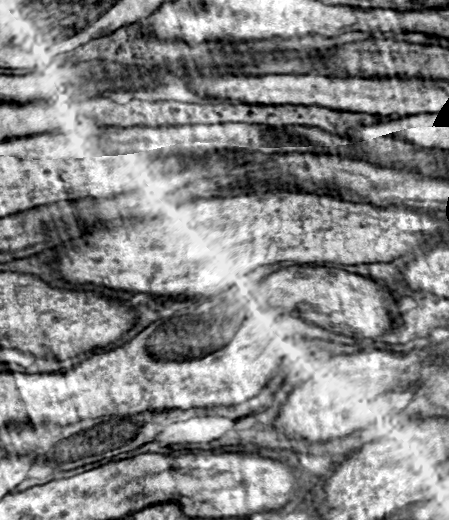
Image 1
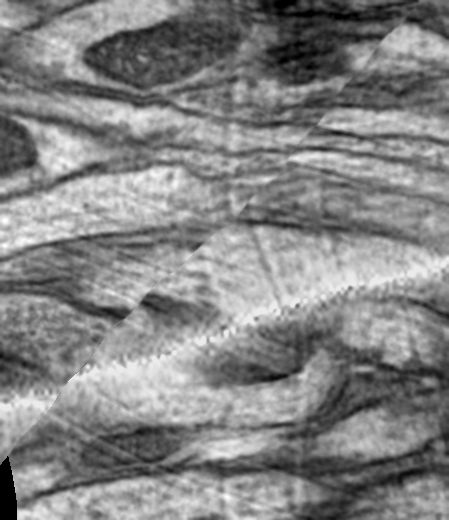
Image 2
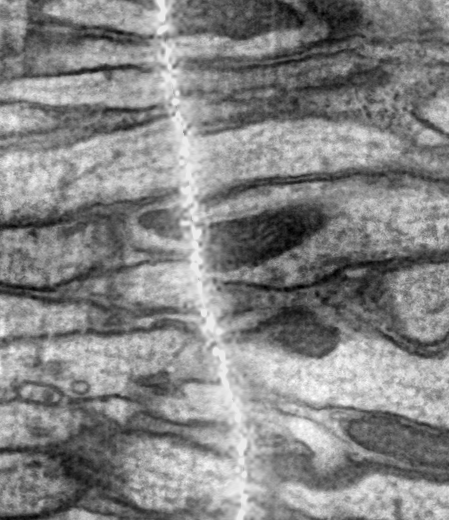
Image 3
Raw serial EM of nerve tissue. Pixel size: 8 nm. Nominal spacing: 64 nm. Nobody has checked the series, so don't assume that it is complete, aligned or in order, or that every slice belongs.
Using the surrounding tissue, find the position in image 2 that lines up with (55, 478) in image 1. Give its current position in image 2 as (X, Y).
(101, 478)

